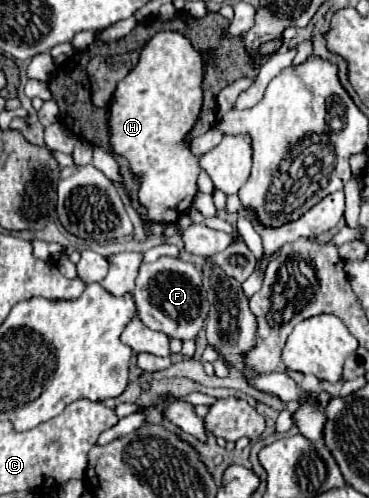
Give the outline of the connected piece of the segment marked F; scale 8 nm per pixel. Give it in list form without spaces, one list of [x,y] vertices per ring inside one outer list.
[[[159,258],[151,264],[143,262],[135,280],[133,298],[139,310],[137,316],[147,328],[165,332],[167,336],[179,340],[193,340],[203,328],[209,312],[209,302],[201,284],[201,272],[193,264],[177,258]]]

